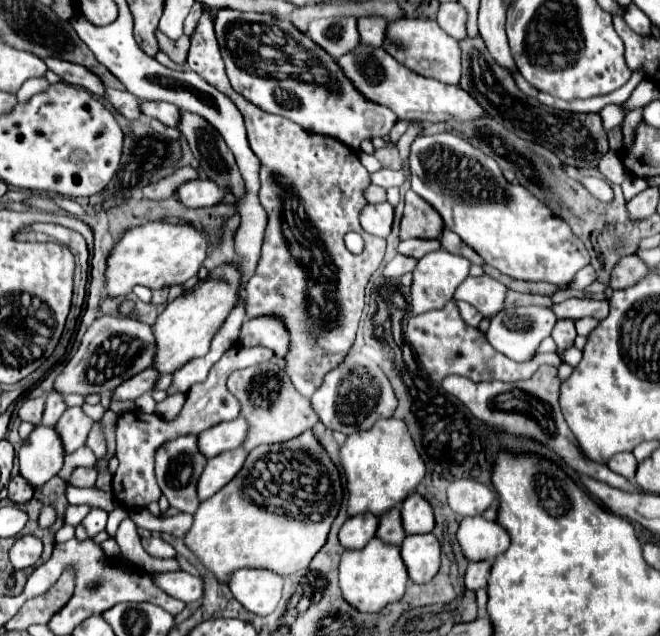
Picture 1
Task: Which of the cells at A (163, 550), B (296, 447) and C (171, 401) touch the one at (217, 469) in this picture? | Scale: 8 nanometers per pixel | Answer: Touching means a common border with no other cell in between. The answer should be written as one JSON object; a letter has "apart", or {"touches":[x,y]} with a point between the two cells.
{"A":"apart","B":{"touches":[228,481]},"C":"apart"}

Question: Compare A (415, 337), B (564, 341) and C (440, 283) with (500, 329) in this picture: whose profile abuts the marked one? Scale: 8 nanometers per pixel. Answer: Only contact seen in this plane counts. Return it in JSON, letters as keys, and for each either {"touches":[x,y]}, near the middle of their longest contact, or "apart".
{"A":{"touches":[505,354]},"B":{"touches":[553,326]},"C":"apart"}

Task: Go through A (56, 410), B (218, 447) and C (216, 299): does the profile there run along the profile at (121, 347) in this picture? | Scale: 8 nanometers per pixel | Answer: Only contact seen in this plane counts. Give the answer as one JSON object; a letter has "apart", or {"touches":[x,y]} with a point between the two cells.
{"A":{"touches":[58,392]},"B":"apart","C":{"touches":[153,353]}}

